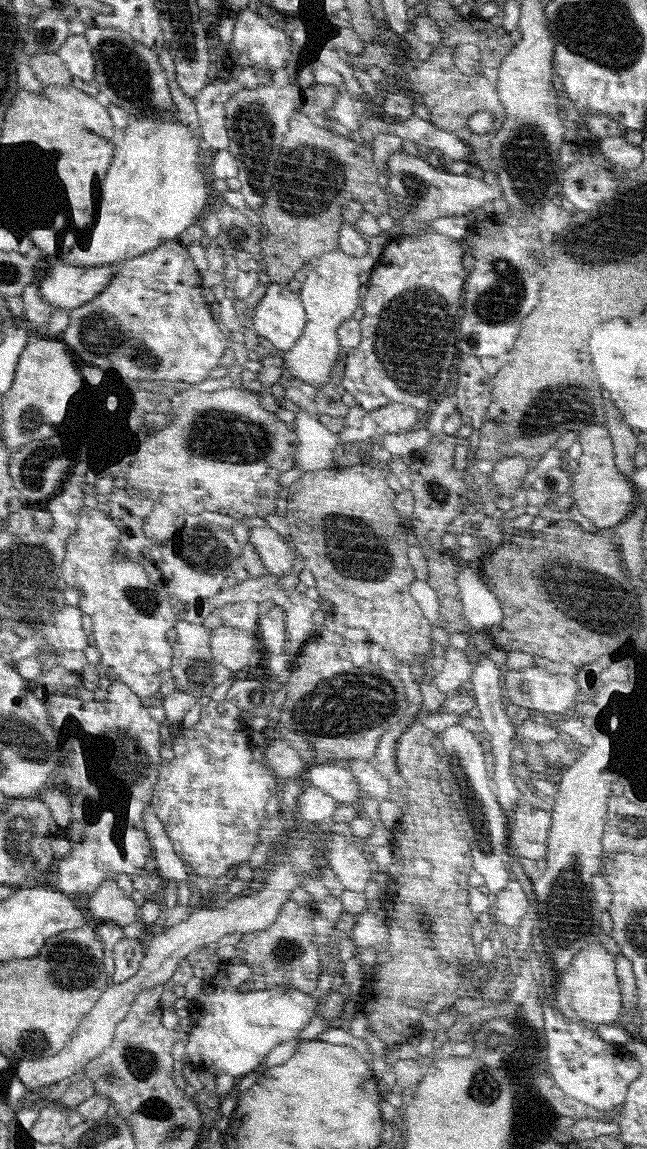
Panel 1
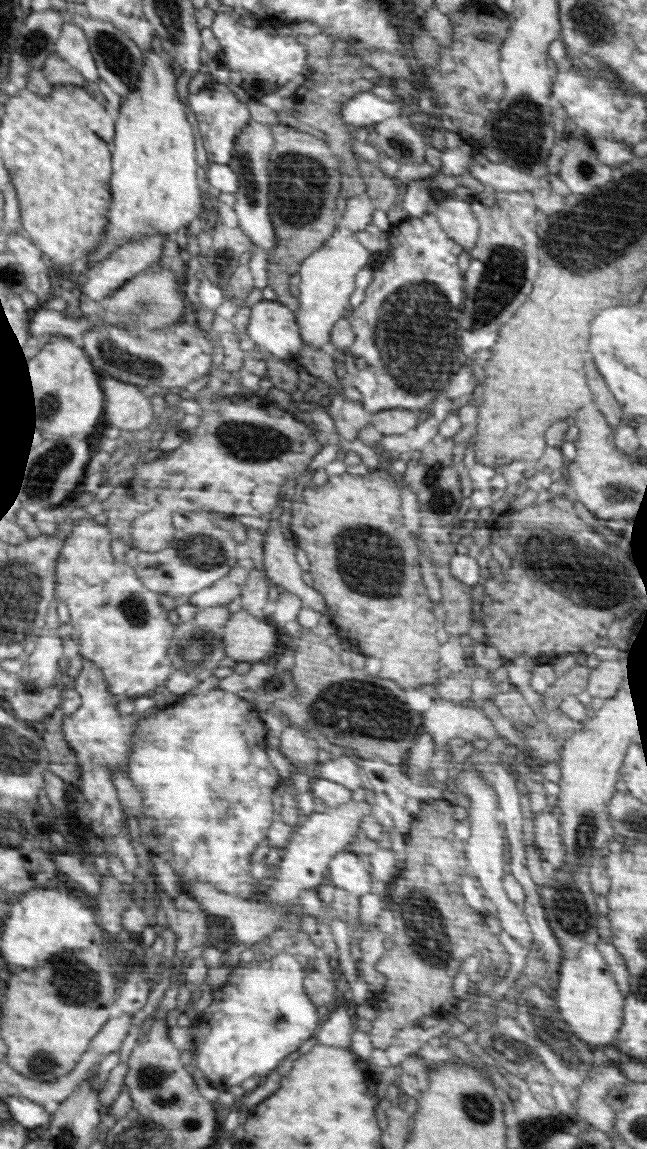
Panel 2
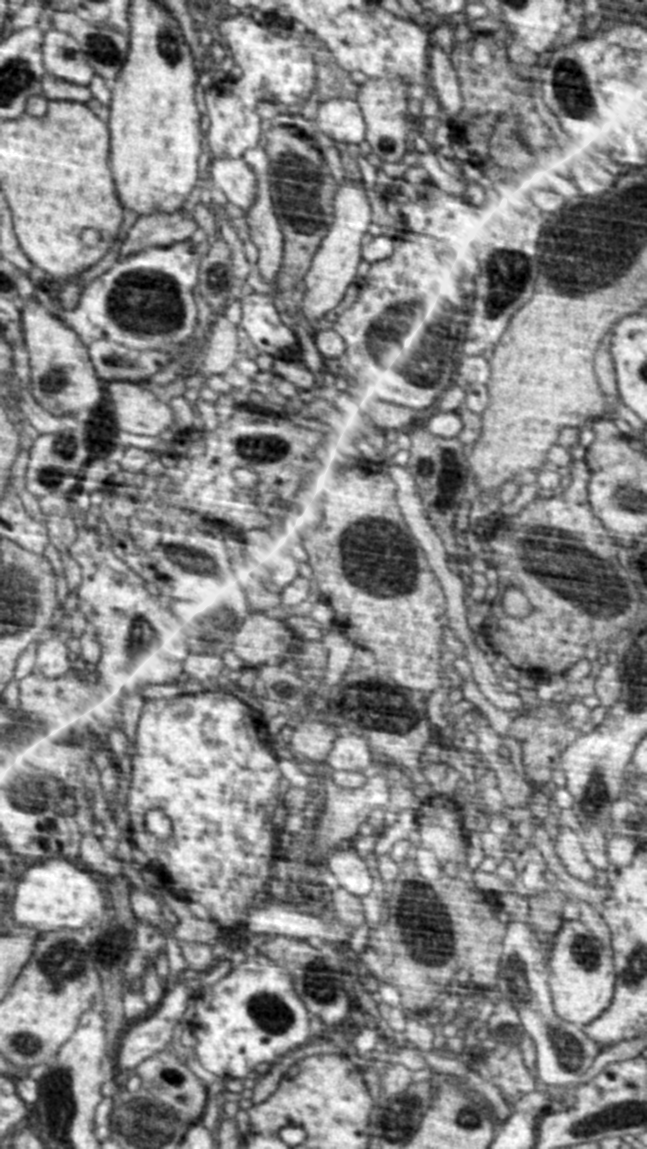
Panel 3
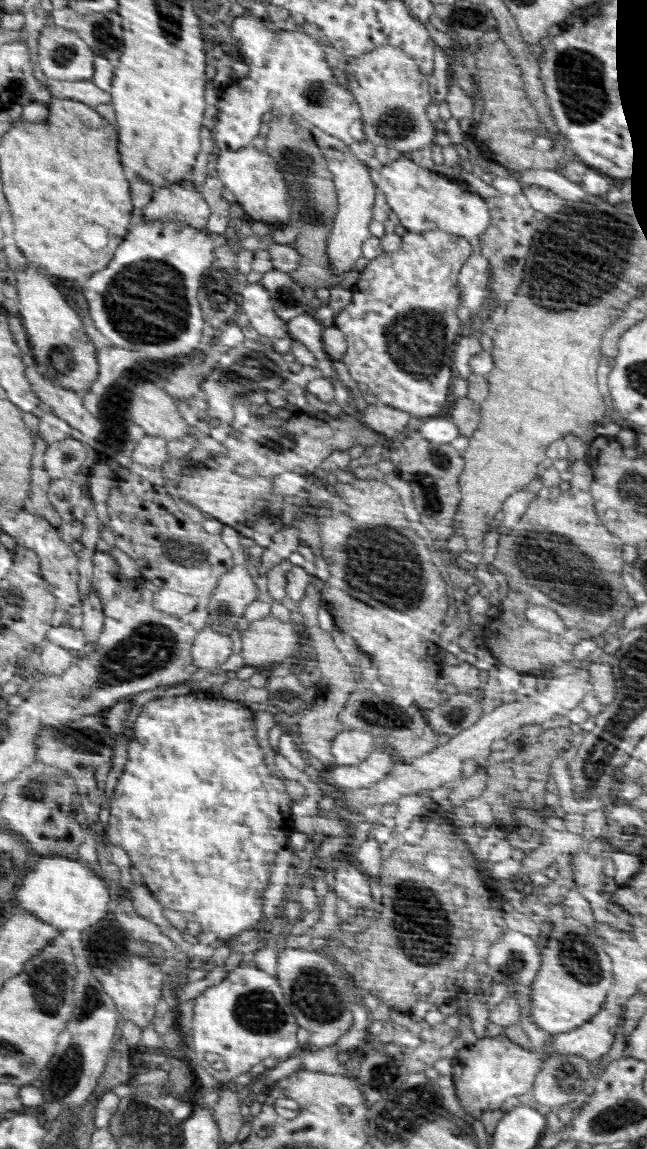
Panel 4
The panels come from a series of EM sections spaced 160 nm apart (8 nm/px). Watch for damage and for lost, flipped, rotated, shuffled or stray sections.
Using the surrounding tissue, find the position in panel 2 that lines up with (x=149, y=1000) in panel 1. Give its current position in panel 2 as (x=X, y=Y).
(x=162, y=1012)

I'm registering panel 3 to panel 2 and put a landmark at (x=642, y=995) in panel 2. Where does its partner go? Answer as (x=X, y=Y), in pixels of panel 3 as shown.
(x=636, y=977)

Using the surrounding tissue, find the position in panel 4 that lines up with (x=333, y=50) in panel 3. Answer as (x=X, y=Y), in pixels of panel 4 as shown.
(x=337, y=46)

